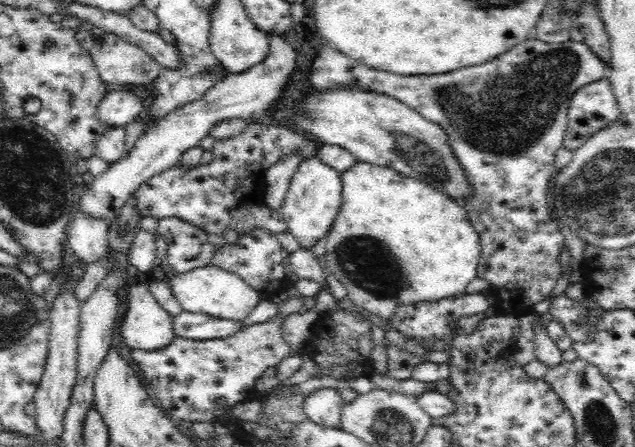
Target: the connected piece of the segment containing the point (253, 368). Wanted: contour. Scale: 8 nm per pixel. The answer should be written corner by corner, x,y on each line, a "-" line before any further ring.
279,314
265,322
252,324
238,331
236,335
230,335
225,339
210,339
208,341
193,341
176,337
170,345
162,350
144,351
133,349
131,359
134,359
136,367
144,373
144,379
150,383
154,395
160,400
161,409
173,419
181,421
212,421
236,422
234,418
227,418
226,407
232,407
236,403
253,400
257,397
254,383
256,379
268,369
291,354
292,347
284,341
282,324
286,316

